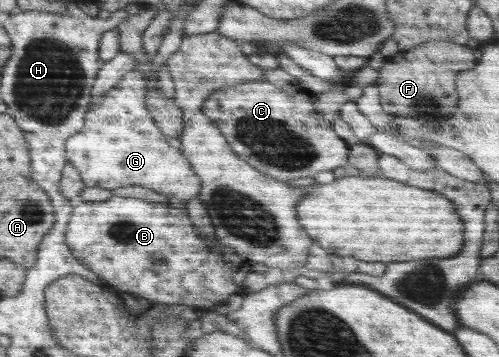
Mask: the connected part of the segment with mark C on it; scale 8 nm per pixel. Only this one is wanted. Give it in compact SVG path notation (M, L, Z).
M261 80L224 87L214 91L213 95L208 95L200 110L219 128L233 153L273 180L289 182L293 179L315 178L321 171L329 171L347 164L350 145L334 133L331 124L314 108L313 93L305 90L303 95L303 89L299 93L291 89L287 95L285 91L273 89L273 86Z

